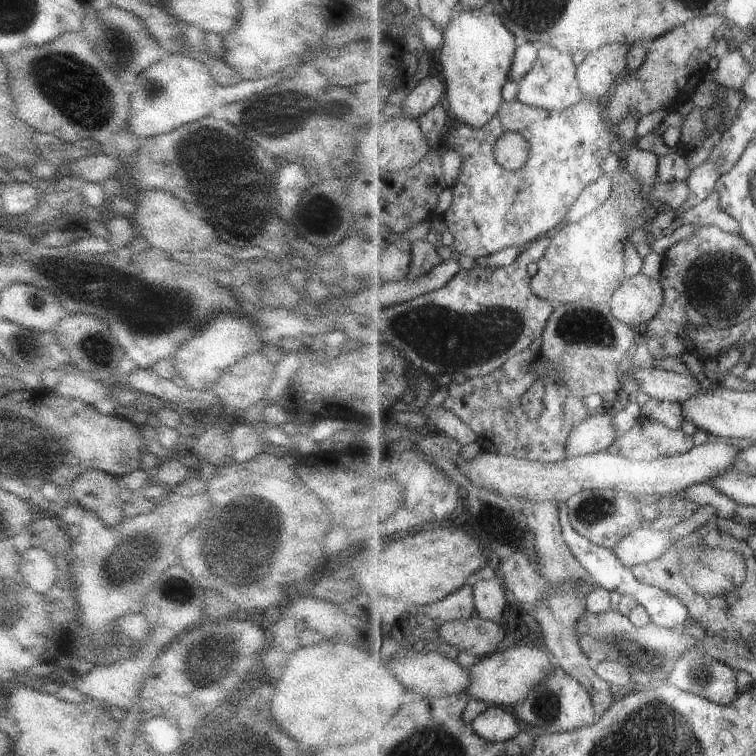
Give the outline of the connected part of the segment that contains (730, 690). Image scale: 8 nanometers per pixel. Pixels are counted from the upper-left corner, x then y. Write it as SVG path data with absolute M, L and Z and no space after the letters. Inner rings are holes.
M691 647L680 659L676 660L676 667L669 675L667 682L677 685L681 690L702 696L713 702L726 705L733 702L737 695L742 691L737 680L737 669L728 665L725 661L716 659L707 654L701 647Z

